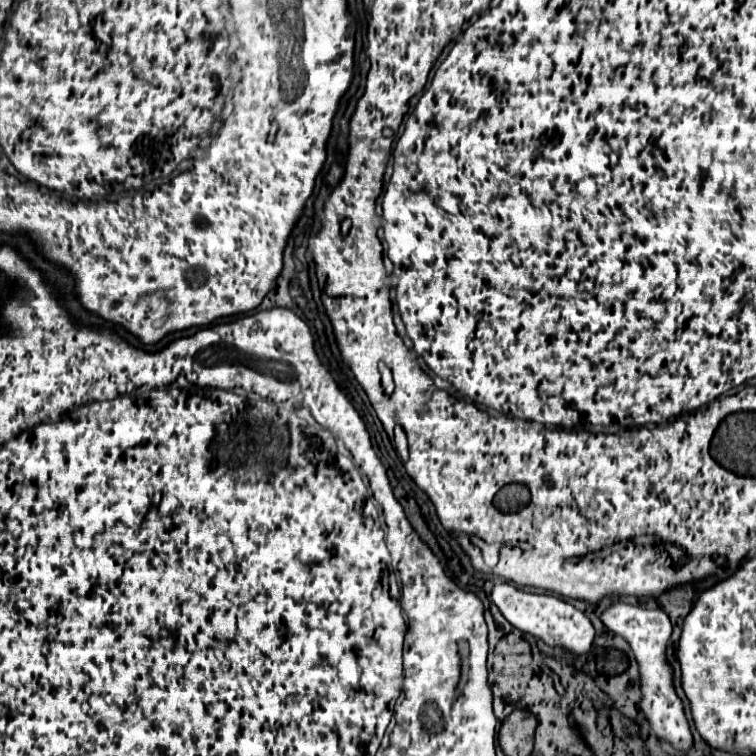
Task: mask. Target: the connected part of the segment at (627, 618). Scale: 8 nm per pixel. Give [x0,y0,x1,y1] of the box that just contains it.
[602,603,694,753]

